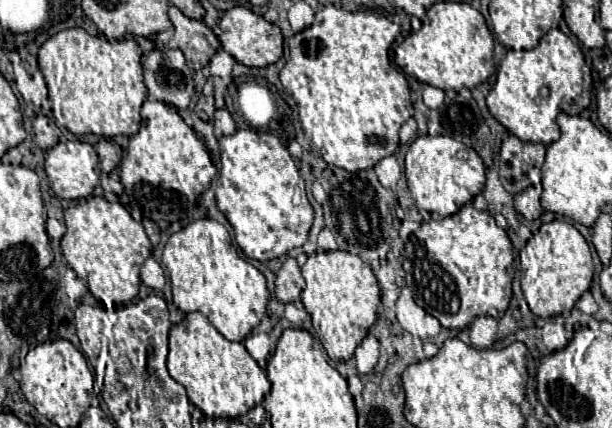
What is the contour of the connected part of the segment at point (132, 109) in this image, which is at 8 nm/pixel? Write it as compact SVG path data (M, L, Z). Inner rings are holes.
M81 27L65 29L49 37L39 49L39 69L49 87L52 115L58 127L65 127L75 135L135 135L141 127L141 105L147 99L147 87L143 83L141 49L135 39L122 39L109 43L107 39L93 37Z

